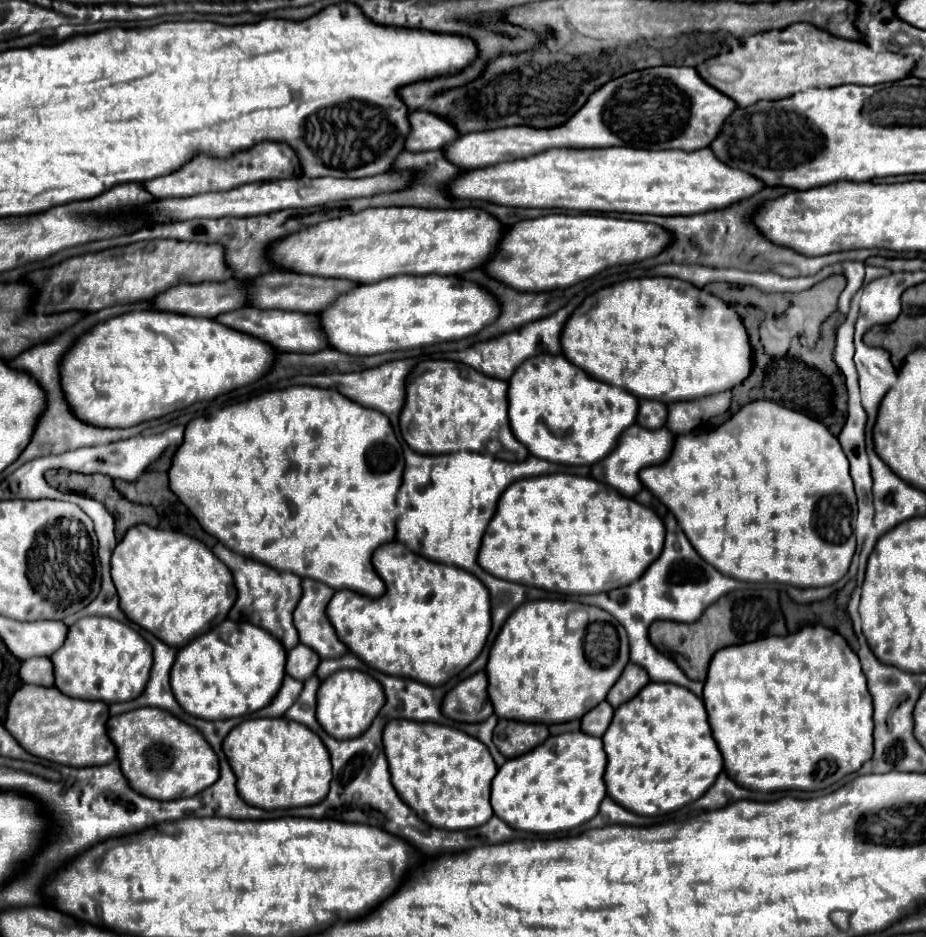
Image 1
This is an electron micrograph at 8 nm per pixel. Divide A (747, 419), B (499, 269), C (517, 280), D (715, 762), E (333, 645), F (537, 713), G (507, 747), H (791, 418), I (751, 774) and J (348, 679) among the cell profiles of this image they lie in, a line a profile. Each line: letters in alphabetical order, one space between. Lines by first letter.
A H
B C
D
E
F
G
I
J

